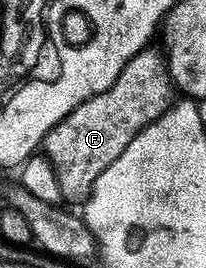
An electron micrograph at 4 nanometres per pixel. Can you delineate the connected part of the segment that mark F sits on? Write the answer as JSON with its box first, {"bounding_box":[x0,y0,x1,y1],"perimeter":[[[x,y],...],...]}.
{"bounding_box":[45,48,172,203],"perimeter":[[[147,48],[124,64],[120,76],[116,76],[107,90],[84,100],[84,104],[68,112],[60,124],[50,129],[46,134],[45,149],[66,150],[64,198],[67,203],[85,203],[96,184],[96,176],[100,176],[100,172],[132,144],[143,128],[155,122],[171,106],[170,90],[172,83],[166,60],[159,51],[157,54],[154,48]]]}

